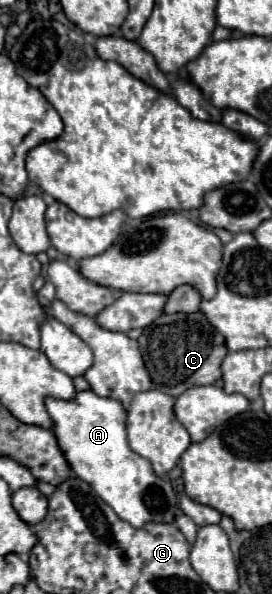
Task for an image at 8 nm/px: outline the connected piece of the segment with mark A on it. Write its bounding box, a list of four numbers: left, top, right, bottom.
[46,390,178,528]

